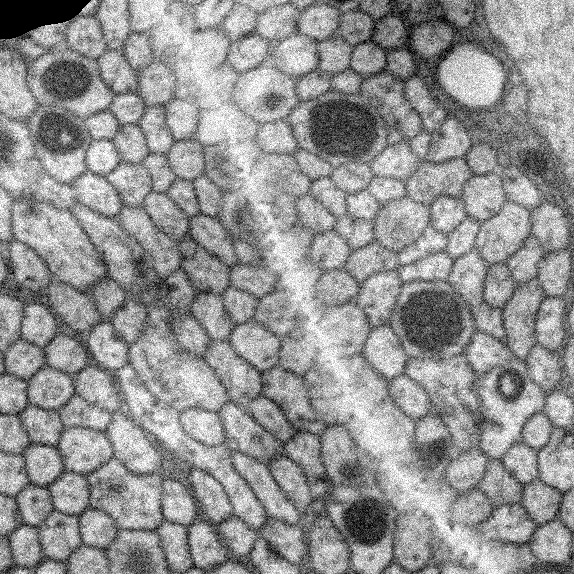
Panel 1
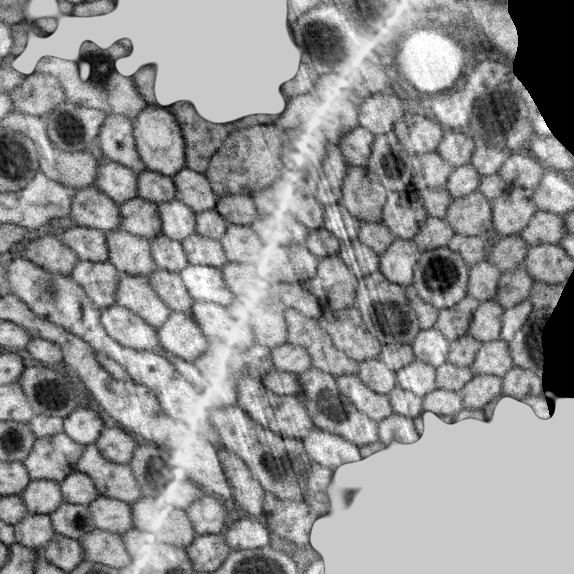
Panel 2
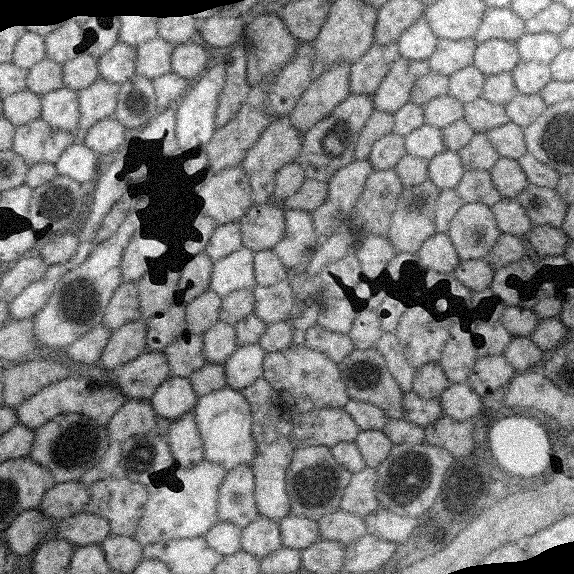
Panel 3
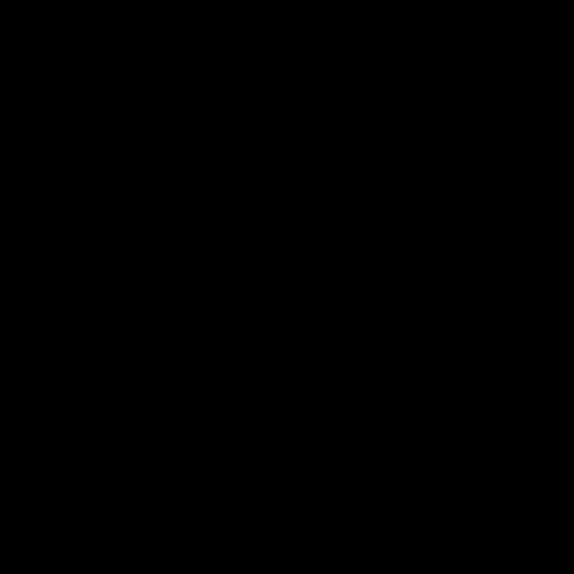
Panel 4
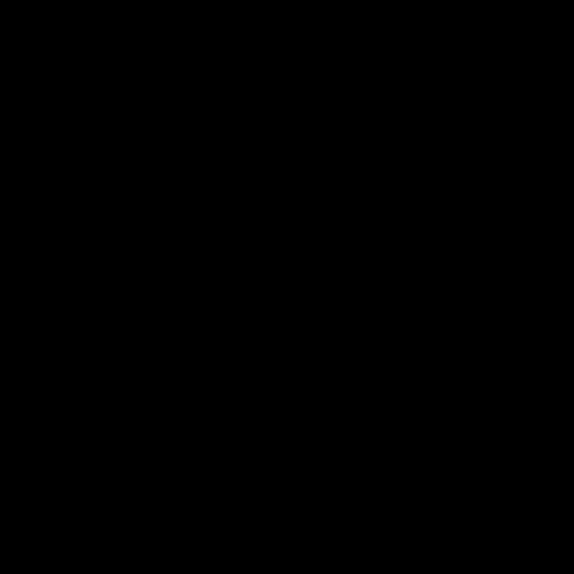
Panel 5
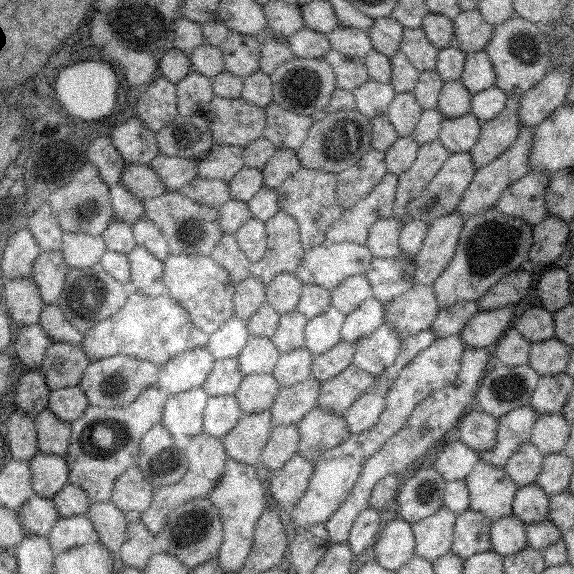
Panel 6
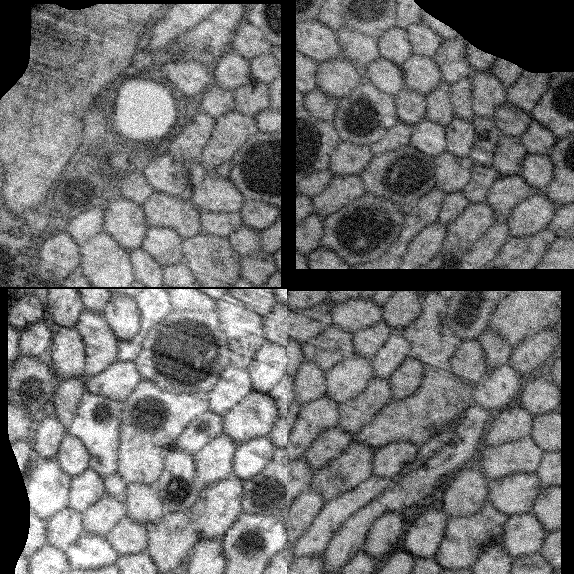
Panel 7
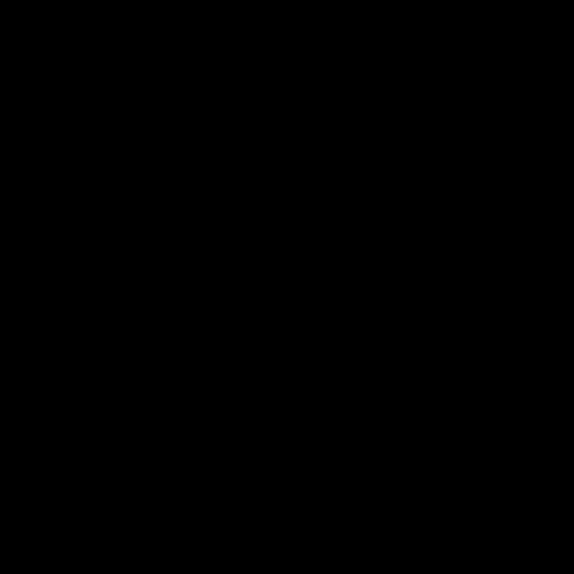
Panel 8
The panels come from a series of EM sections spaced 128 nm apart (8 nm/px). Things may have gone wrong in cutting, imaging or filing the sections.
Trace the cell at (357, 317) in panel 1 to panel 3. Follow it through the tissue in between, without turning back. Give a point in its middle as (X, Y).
(245, 368)

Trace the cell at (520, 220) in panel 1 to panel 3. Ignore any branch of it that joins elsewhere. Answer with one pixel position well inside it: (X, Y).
(359, 498)

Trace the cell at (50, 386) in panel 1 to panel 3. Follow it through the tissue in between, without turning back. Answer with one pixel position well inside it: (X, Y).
(154, 60)

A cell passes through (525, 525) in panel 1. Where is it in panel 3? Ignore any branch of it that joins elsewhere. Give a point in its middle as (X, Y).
(88, 564)

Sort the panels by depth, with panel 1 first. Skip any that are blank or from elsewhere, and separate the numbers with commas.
1, 7, 6, 2, 3

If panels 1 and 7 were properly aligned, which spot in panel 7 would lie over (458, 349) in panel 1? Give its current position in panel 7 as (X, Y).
(157, 377)

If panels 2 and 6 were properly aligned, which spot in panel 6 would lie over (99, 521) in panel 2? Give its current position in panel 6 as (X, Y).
(556, 447)

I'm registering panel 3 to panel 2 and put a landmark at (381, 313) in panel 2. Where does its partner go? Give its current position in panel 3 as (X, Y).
(411, 213)

